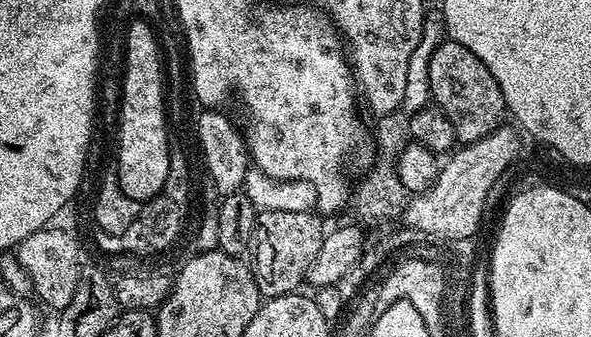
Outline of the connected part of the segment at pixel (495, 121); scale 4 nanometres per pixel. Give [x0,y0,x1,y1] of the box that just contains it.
[429,39,506,143]

